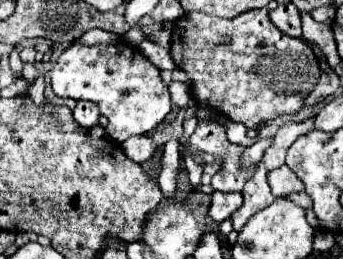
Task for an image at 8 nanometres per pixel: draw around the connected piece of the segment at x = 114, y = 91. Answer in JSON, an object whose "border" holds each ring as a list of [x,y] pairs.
{"border":[[[72,43],[50,67],[50,87],[58,97],[94,101],[100,113],[108,117],[104,137],[114,143],[124,143],[132,135],[152,131],[172,109],[168,87],[160,77],[160,69],[152,65],[138,47],[128,43],[84,45]]]}

